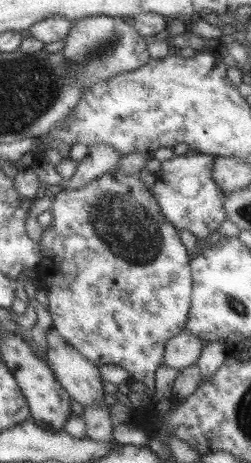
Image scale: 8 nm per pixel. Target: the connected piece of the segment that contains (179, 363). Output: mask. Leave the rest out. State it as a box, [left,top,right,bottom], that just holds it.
[163,328,203,370]

